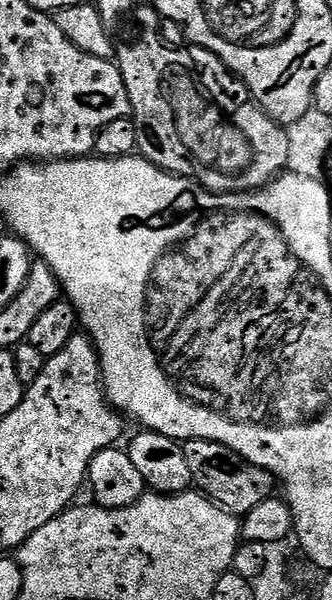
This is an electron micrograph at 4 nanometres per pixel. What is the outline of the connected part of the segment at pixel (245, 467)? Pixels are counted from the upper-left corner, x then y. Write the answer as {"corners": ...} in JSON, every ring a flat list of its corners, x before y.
{"corners":[[187,439,182,443,182,448,184,458,188,460,188,465,192,468,194,487,232,515,245,517,252,509,256,509,256,505,260,505,260,501,271,498,275,494,274,475,252,465,228,445,207,439]]}

